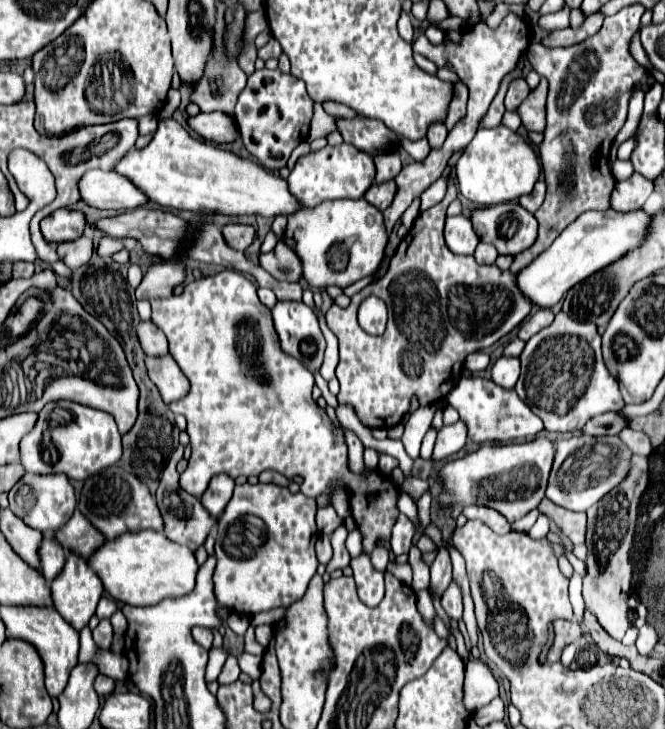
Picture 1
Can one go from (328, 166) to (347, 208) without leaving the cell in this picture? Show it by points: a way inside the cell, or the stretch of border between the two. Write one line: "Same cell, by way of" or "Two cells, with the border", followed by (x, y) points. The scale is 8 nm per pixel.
Two cells, with the border (302, 208), (313, 208), (319, 205), (319, 203), (325, 202), (326, 200), (355, 200), (364, 198)

